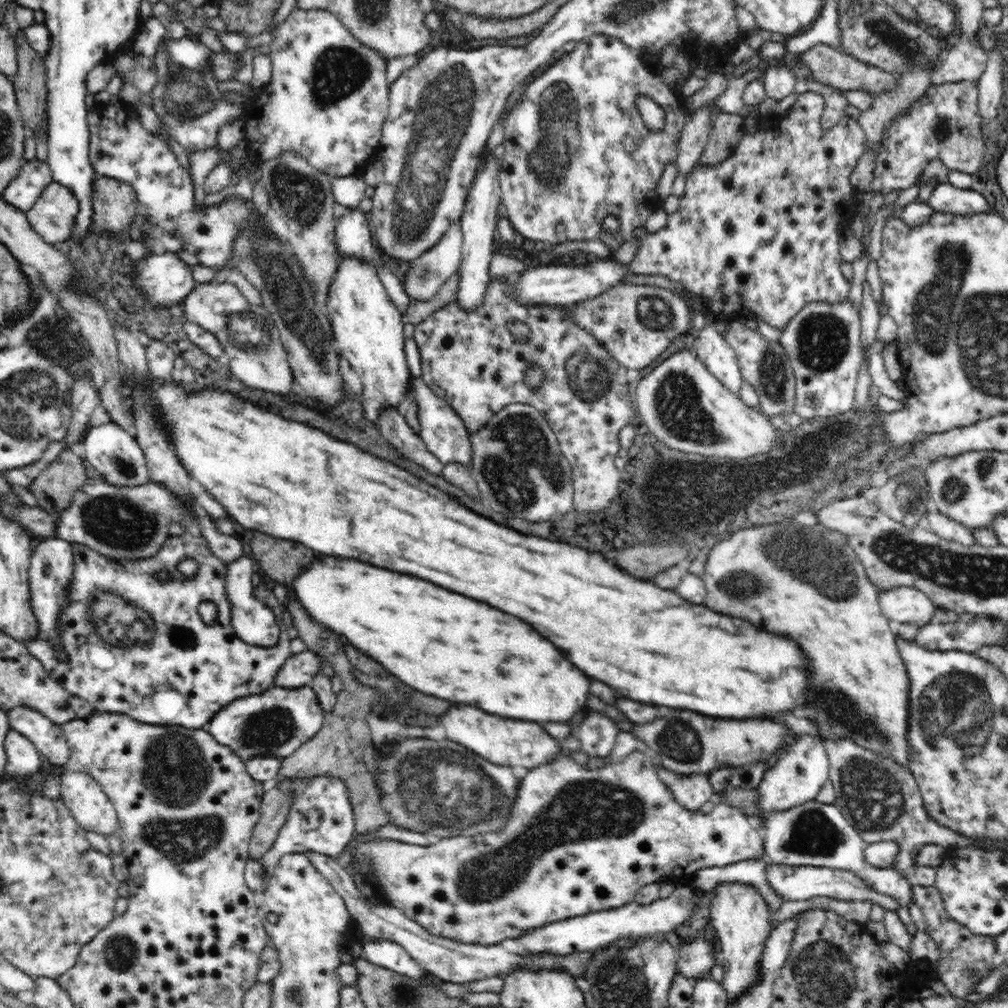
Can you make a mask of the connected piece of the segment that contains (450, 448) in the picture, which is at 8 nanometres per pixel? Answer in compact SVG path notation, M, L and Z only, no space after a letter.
M411 376L410 393L414 396L416 404L418 405L418 421L422 430L419 434L420 438L426 443L429 452L439 459L441 464L450 464L450 462L460 462L465 466L470 466L474 453L472 452L472 445L470 441L470 432L466 429L464 422L460 416L445 402L439 398L421 377Z

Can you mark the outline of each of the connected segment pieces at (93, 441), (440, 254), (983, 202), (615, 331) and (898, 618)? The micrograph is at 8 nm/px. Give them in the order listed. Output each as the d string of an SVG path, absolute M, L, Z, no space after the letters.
M112 421L102 426L92 427L83 437L82 447L86 451L86 460L94 470L100 472L101 478L114 486L138 486L146 484L147 463L138 441L132 431L124 431Z
M459 219L450 225L450 228L448 228L444 236L434 247L429 248L417 259L409 262L408 270L404 274L404 282L401 282L401 284L412 301L430 300L442 286L446 285L446 280L460 268L462 246L463 232Z
M938 183L928 197L928 205L936 213L950 213L954 216L995 212L983 194L972 189L959 189L952 183Z
M624 282L608 288L598 296L562 307L570 311L570 317L578 326L590 331L632 375L650 366L674 338L694 332L691 311L686 302L671 290L656 285Z
M894 587L878 590L881 611L894 623L916 623L924 626L932 622L937 609L924 592L912 587Z

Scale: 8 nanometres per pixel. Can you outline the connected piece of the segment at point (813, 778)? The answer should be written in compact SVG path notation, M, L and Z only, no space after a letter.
M796 735L794 744L782 752L775 765L765 771L758 784L756 796L756 803L760 807L758 816L764 820L772 811L786 810L813 801L828 779L829 760L820 737Z

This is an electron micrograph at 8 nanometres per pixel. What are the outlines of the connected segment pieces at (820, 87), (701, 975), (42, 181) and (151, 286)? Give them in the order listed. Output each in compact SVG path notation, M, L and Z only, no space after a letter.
M795 79L795 91L800 94L806 91L814 91L824 97L824 108L822 108L821 122L822 129L829 129L834 126L842 117L846 116L844 110L849 105L844 92L822 84L812 79Z
M694 938L684 942L678 948L679 959L677 960L677 973L696 980L707 978L715 964L713 948L705 938Z
M37 158L32 159L21 166L19 173L4 189L3 200L23 211L30 210L42 196L45 186L52 181L48 163Z
M146 247L145 257L142 259L142 270L137 271L136 263L131 269L132 284L138 286L140 293L144 295L144 299L150 301L150 307L167 307L168 303L182 304L187 294L192 292L196 287L191 265L186 264L175 252L166 251L163 254L151 253L150 249Z

